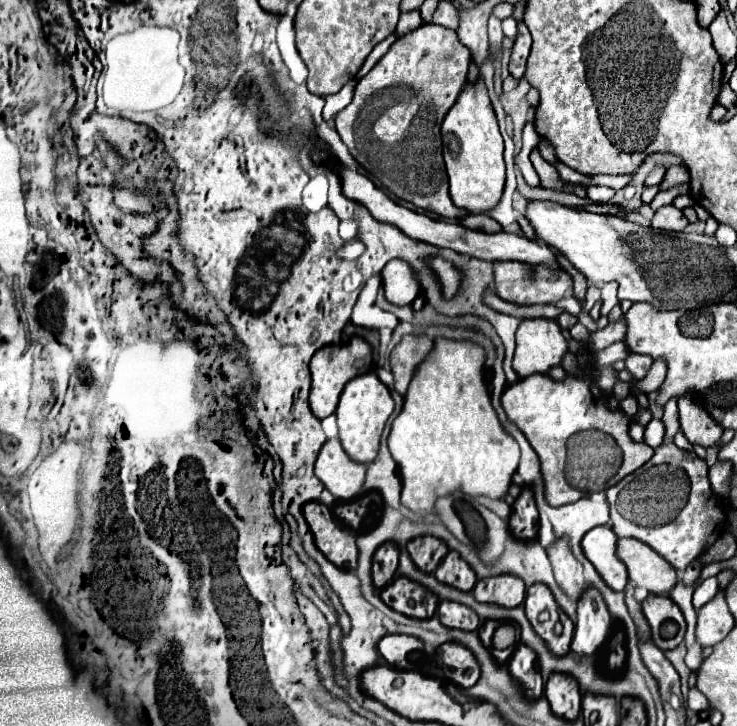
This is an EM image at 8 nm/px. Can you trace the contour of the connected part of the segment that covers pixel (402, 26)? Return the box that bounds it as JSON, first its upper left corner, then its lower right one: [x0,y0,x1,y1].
[395,10,423,34]

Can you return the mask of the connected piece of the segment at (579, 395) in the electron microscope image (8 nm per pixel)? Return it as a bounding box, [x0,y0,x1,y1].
[501,374,653,506]

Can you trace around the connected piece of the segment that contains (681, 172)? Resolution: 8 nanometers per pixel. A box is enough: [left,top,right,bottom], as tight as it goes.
[661,166,689,190]

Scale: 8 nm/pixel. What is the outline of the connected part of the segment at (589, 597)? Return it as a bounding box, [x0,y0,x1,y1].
[571,586,611,656]

